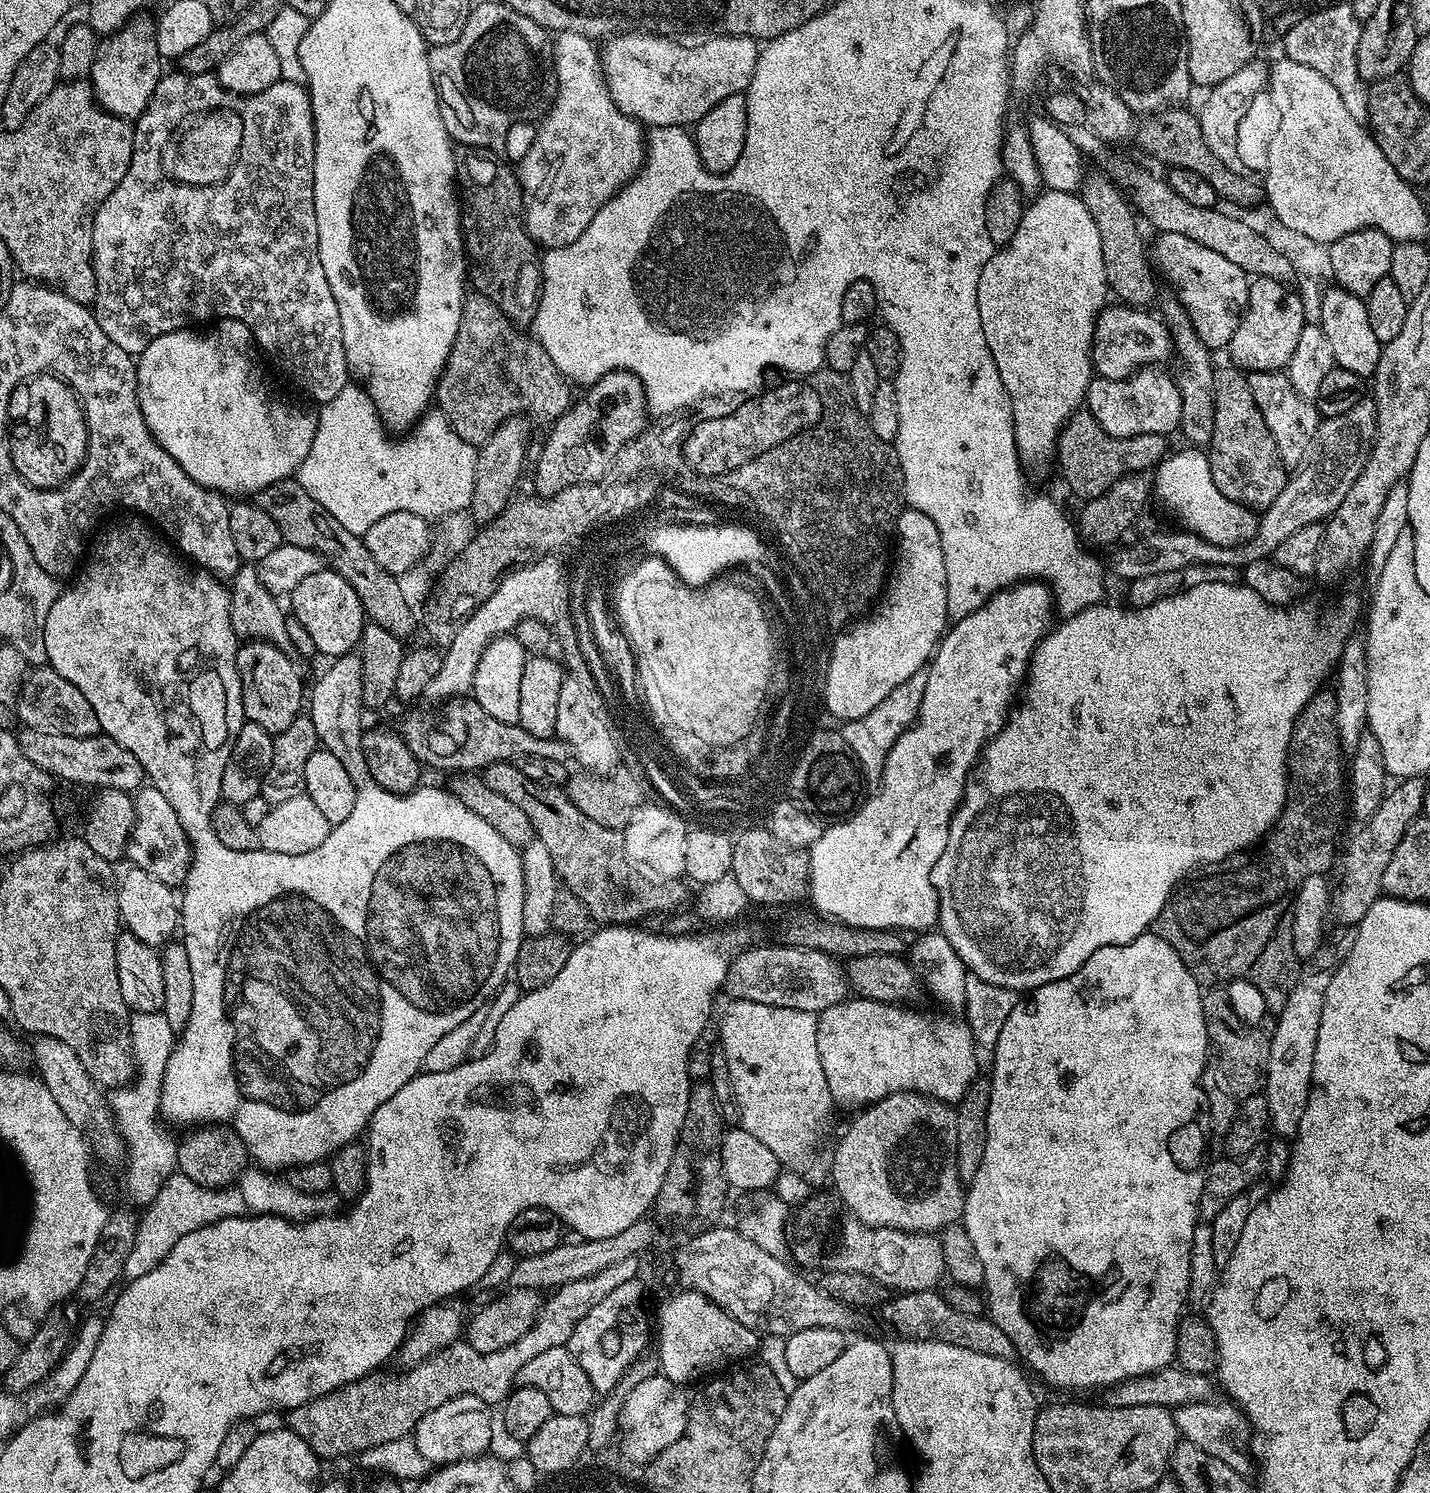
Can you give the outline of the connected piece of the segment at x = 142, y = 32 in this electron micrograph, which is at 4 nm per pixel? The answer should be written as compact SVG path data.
M151 19L139 20L115 38L105 39L99 45L99 56L93 62L90 73L92 90L100 107L110 115L122 116L129 122L135 121L146 111L162 75L162 57L156 45L155 23Z

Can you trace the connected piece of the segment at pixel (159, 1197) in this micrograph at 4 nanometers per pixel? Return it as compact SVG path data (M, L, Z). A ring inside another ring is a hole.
M177 1174L164 1183L162 1190L158 1190L154 1202L147 1204L143 1212L136 1225L134 1250L130 1250L130 1258L126 1258L124 1263L123 1279L125 1281L137 1280L142 1278L142 1274L150 1274L152 1265L159 1264L167 1254L170 1236L172 1240L186 1238L186 1234L194 1230L202 1230L202 1226L210 1226L214 1222L231 1216L243 1216L246 1209L239 1187L207 1188L198 1186L198 1182ZM168 1220L176 1227L169 1236Z

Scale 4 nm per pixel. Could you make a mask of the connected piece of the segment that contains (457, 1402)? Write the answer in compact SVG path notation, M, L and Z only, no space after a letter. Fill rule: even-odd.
M455 1396L442 1402L417 1422L414 1437L418 1450L434 1466L485 1455L482 1442L494 1442L492 1412L489 1404L477 1396Z

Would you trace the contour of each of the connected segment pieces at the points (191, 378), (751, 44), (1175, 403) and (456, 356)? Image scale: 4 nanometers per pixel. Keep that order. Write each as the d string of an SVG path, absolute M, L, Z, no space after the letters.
M221 319L209 328L212 328L209 332L200 332L204 330L171 332L150 341L135 361L136 393L142 410L142 418L146 418L146 426L151 430L153 438L163 446L166 454L170 454L170 458L174 458L174 462L178 462L178 466L182 466L182 470L186 470L186 474L195 484L201 484L203 488L209 488L212 492L221 493L228 498L244 498L247 497L244 496L247 492L255 494L274 482L289 479L299 469L301 462L310 454L310 446L314 446L318 416L315 411L307 412L306 409L299 408L296 404L287 404L286 401L279 400L272 393L271 386L264 381L264 368L260 365L259 358L256 357L258 345L252 339L250 329L241 320Z
M623 32L613 35L605 43L609 44L599 53L600 71L604 74L604 84L618 110L633 120L639 120L641 125L654 128L692 126L724 98L732 94L747 93L758 55L757 41L748 36L713 35L705 44L691 48L668 36L651 36L648 32Z
M1145 366L1125 380L1094 378L1088 384L1087 411L1111 436L1162 434L1168 436L1180 428L1182 400L1175 379L1160 366Z
M472 294L465 299L456 341L444 373L436 383L434 397L458 438L477 446L490 439L513 416L527 414L551 422L574 404L569 381L554 366L550 354L546 354L535 335L520 336L517 325L507 316L496 314L492 320L496 328L484 336L488 319L496 311L496 303L485 296Z

